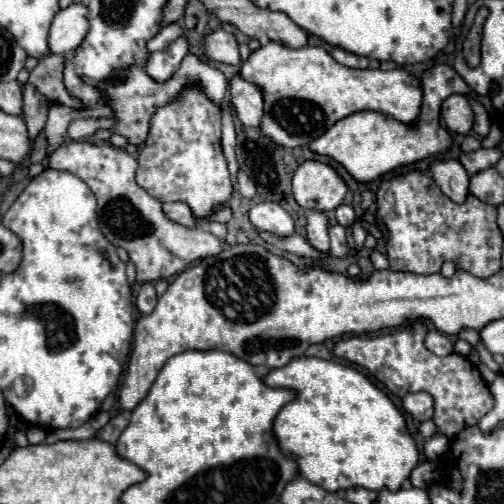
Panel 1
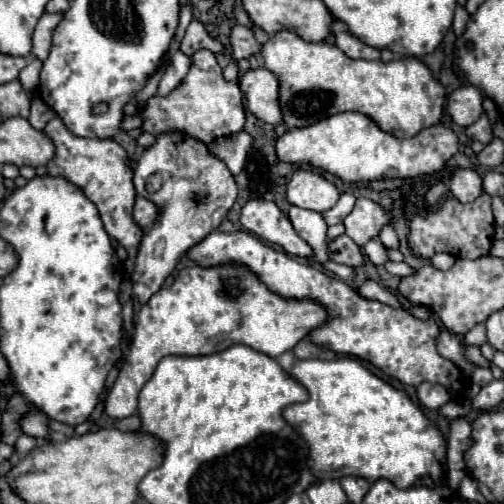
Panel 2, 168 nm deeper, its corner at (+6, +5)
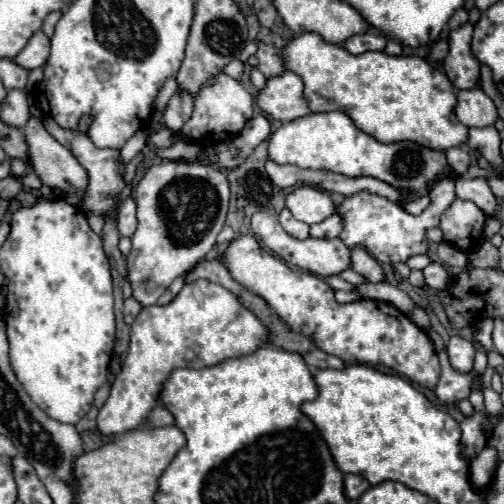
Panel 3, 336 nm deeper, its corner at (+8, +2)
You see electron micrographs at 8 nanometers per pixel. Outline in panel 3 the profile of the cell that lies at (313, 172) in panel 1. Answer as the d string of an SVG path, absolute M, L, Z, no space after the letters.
M302 185L294 191L290 191L286 197L286 207L292 211L292 215L296 219L300 219L308 225L320 223L336 211L334 201L330 199L330 195L326 191L310 187L310 185Z

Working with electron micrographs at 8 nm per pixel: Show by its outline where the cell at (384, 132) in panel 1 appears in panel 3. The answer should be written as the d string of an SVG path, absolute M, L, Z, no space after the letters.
M342 111L306 115L280 125L268 139L268 155L278 165L292 163L302 169L326 169L348 177L370 175L390 183L392 187L412 189L414 199L428 193L428 183L432 179L446 177L450 171L444 151L434 151L412 141L390 145L380 143L374 137L360 131L354 125L354 121Z

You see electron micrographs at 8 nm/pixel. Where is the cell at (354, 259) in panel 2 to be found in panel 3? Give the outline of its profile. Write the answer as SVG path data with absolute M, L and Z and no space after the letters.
M352 247L350 249L350 269L364 275L372 283L384 279L380 263L368 251L364 251L362 247Z

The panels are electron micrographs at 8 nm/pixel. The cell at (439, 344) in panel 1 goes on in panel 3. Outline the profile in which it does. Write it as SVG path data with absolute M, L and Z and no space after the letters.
M452 335L448 345L446 345L448 357L450 357L450 365L458 371L458 373L470 373L472 371L472 363L474 363L474 345L472 341L466 341L458 335Z

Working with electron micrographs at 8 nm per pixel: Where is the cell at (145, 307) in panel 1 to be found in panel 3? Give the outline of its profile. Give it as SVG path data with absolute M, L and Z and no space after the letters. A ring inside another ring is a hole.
M160 161L138 181L134 199L138 205L138 229L126 259L128 281L134 299L140 305L154 305L176 277L194 269L194 265L214 247L216 237L224 227L230 185L224 171L202 163ZM172 235L178 235L178 243Z

